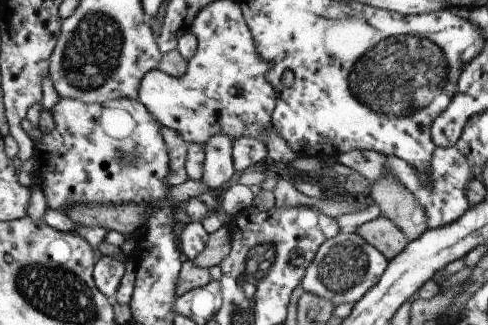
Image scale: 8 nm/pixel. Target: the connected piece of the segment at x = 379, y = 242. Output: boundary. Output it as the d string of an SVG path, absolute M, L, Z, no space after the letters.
M381 215L361 223L356 231L367 243L375 246L387 259L398 256L410 242L408 237L390 220Z

